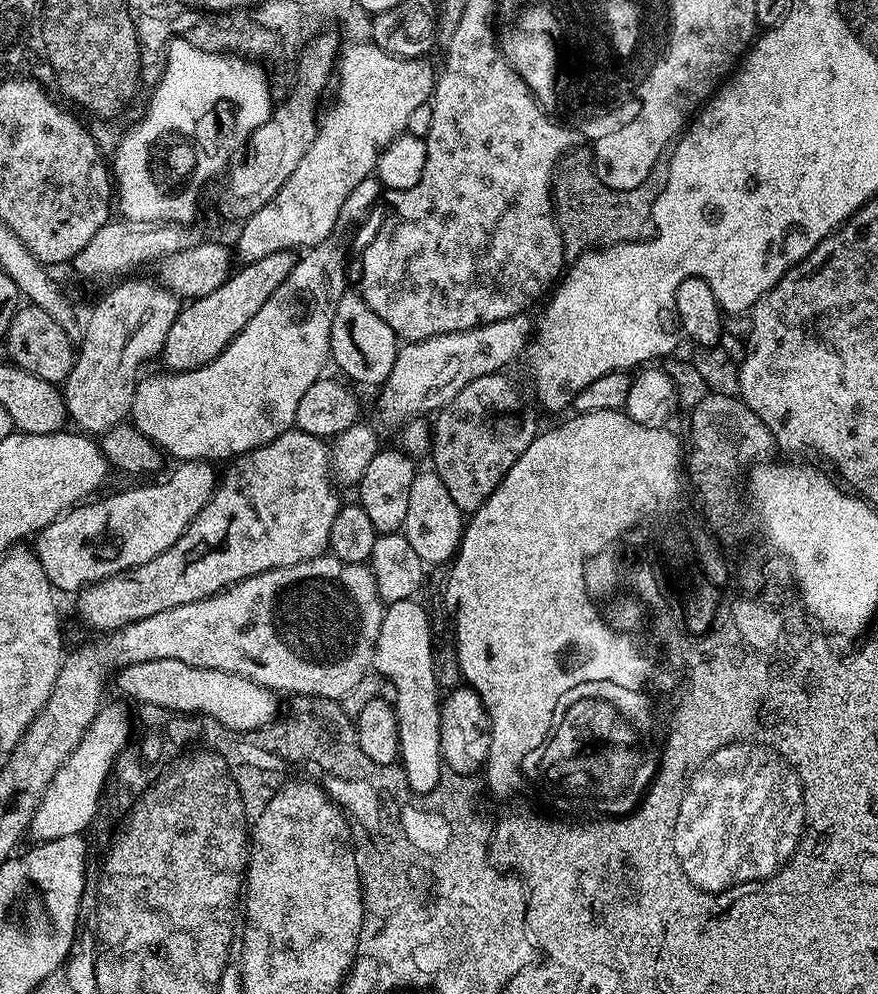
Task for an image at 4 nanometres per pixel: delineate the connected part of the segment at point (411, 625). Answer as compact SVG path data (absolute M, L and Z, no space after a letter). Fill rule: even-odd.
M417 599L399 600L385 607L382 630L378 634L372 655L373 671L389 682L396 690L392 705L395 716L398 718L399 734L399 761L404 770L404 776L410 787L409 791L418 796L423 796L441 785L444 763L441 754L441 695L438 696L438 680L434 664L434 648L432 646L432 628L427 612L417 603Z

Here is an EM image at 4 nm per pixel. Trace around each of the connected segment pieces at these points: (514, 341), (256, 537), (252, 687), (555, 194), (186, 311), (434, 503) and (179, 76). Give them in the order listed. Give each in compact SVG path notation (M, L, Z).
M521 314L514 318L506 318L502 322L490 322L481 328L462 330L454 334L442 334L425 340L413 340L405 343L397 351L396 361L390 370L387 380L384 381L380 392L380 420L386 427L394 428L406 424L409 420L423 417L424 412L429 414L449 404L474 378L489 376L500 372L507 364L512 364L516 359L525 355L526 349L534 335L534 320L531 315Z
M289 430L269 444L235 457L225 468L228 469L219 477L216 491L206 506L188 523L188 529L180 535L174 546L170 546L170 550L129 572L122 572L80 589L75 597L76 612L86 627L100 632L96 634L115 632L125 624L162 614L162 610L215 596L217 592L231 588L240 580L257 576L259 572L289 568L329 551L331 527L341 510L342 500L336 493L332 453L327 439L299 430Z
M174 658L127 664L115 673L114 684L115 680L116 688L122 695L138 700L141 705L153 704L174 712L208 716L232 731L258 731L278 716L277 693L261 684L226 670L186 666L186 662L174 662Z
M573 150L560 161L552 181L552 203L556 225L564 243L564 255L581 256L593 248L609 244L635 244L654 232L654 209L660 191L666 186L667 171L657 166L640 186L632 190L614 190L596 177L593 161Z
M292 250L266 254L266 258L258 258L254 262L237 267L228 280L222 282L222 286L218 286L218 290L210 290L210 294L185 303L174 318L174 326L170 326L170 334L166 334L162 353L162 361L164 360L165 366L168 367L165 369L169 373L192 372L203 364L211 364L212 359L244 329L246 322L250 322L250 318L254 318L254 314L258 314L262 306L266 306L266 298L270 298L270 294L274 294L274 290L278 290L278 286L286 282L290 270L294 270L297 263L297 253Z
M434 470L417 471L414 482L410 486L410 503L406 510L406 522L402 534L410 546L422 558L425 566L432 564L447 565L455 557L460 547L460 537L464 535L465 517L454 506L454 498L450 498L442 478Z
M173 38L167 44L165 72L151 89L148 109L121 138L116 157L110 160L118 212L120 208L119 215L125 220L191 225L204 183L216 175L219 177L237 159L238 153L251 140L252 132L272 114L274 99L268 89L268 76L259 68L259 63L242 55L199 49L187 38L180 39Z

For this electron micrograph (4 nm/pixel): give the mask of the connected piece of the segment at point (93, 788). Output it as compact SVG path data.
M105 703L101 707L94 722L90 722L82 742L78 742L74 754L66 758L58 774L54 774L50 786L46 786L38 810L34 810L30 829L33 841L57 840L87 833L87 828L96 816L96 807L101 807L106 785L113 775L117 760L125 751L123 748L127 746L131 732L132 724L128 721L128 712L122 705Z

